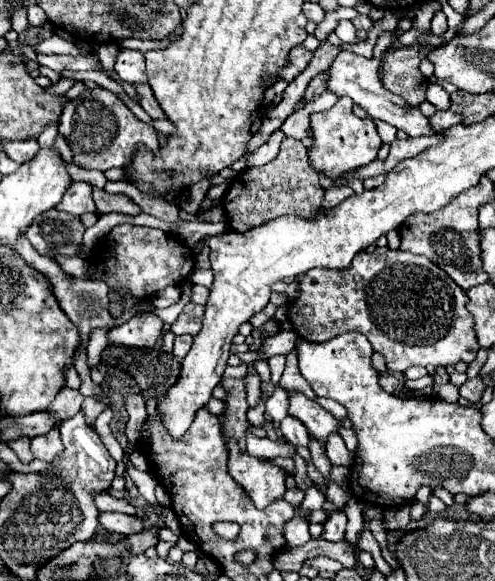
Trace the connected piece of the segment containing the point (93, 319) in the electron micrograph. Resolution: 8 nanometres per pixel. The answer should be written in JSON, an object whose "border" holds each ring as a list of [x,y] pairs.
{"border":[[[22,238],[16,246],[16,252],[20,252],[20,256],[34,268],[38,268],[42,274],[46,274],[54,286],[54,296],[60,304],[60,308],[68,314],[68,318],[76,324],[78,332],[80,332],[80,340],[90,340],[90,332],[94,328],[112,328],[124,322],[124,318],[114,318],[108,312],[108,284],[104,280],[78,280],[72,276],[66,276],[60,268],[60,264],[56,264],[56,260],[50,260],[48,256],[40,256],[34,252],[34,248],[28,244],[26,238]]]}

